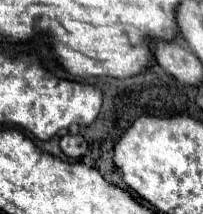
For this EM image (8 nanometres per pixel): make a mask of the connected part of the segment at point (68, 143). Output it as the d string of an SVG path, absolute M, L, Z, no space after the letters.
M66 134L66 136L60 138L60 148L70 158L82 158L86 154L86 150L88 150L88 144L80 134L76 134L76 136Z

